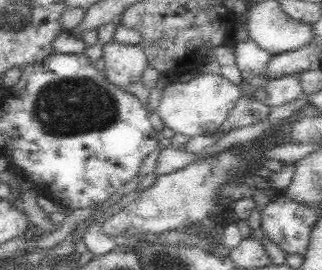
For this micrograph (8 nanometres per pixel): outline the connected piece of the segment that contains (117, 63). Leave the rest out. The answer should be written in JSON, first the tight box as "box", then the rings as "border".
{"box":[102,41,148,91],"border":[[[109,41],[103,46],[102,58],[105,61],[104,76],[115,87],[124,91],[130,84],[141,82],[142,74],[148,65],[144,50],[135,44]]]}

